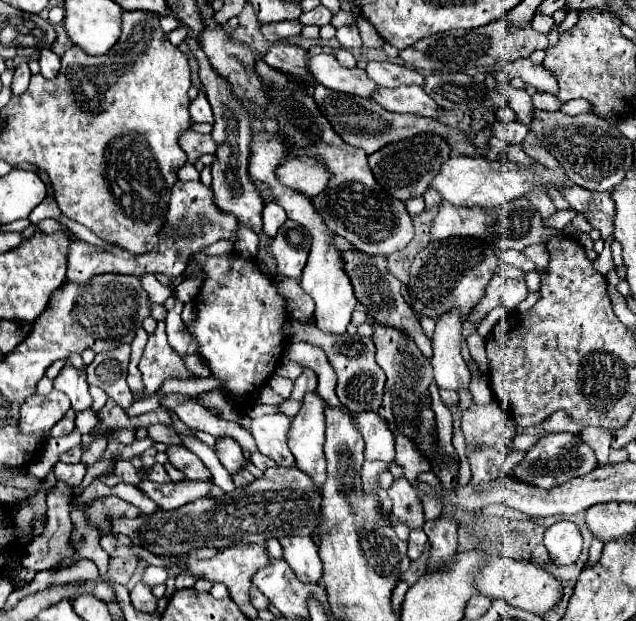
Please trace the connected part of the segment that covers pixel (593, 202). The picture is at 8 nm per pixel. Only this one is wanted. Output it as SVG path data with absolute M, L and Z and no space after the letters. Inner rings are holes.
M571 187L571 189L559 189L561 195L567 199L567 203L577 209L581 215L587 217L587 221L601 231L601 239L613 235L613 219L615 219L615 203L611 193L593 193L585 191L583 187Z

